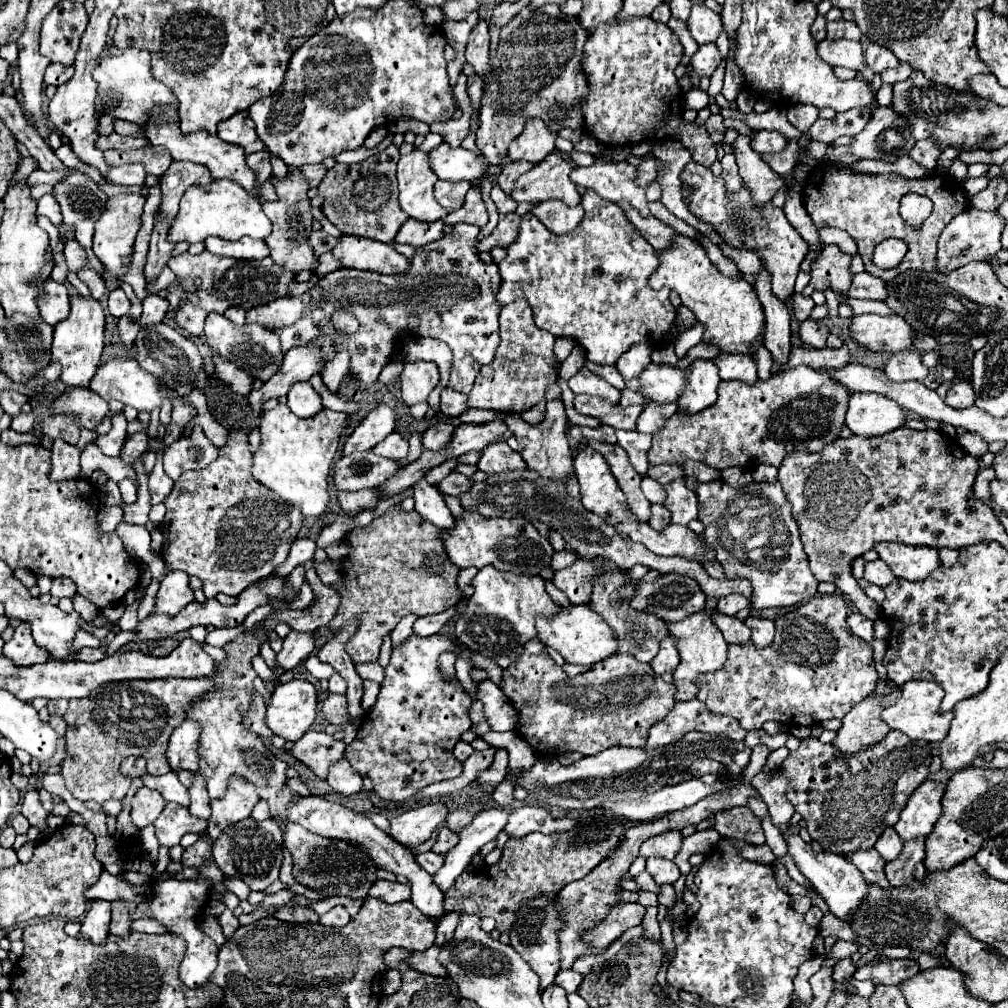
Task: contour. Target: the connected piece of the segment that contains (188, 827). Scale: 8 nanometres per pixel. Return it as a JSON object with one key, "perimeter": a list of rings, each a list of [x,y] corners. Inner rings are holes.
{"perimeter":[[[168,803],[154,823],[156,837],[158,837],[160,846],[164,847],[178,845],[182,835],[186,835],[186,833],[202,835],[206,831],[206,825],[208,823],[190,817],[188,809],[182,805],[176,805],[176,803]]]}

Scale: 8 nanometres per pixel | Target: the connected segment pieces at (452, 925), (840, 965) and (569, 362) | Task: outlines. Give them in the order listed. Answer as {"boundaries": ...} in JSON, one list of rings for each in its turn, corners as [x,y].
{"boundaries":[[[[452,912],[447,914],[438,924],[434,945],[442,946],[446,941],[454,937],[454,931],[460,921],[460,913]]],[[[850,957],[836,961],[832,969],[834,969],[834,971],[832,971],[832,979],[834,979],[834,981],[840,981],[840,983],[844,983],[844,977],[846,977],[846,975],[854,975],[854,971],[856,971],[856,967],[854,967],[854,963],[852,963]]],[[[576,345],[572,353],[560,364],[559,377],[564,381],[568,381],[574,376],[583,366],[586,361],[584,350]]]]}

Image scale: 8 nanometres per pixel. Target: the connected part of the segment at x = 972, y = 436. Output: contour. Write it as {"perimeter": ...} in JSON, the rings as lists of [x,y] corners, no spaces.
{"perimeter":[[[964,433],[964,435],[960,435],[960,437],[958,437],[958,443],[960,443],[968,453],[972,453],[972,455],[976,455],[976,457],[980,457],[980,455],[984,455],[984,453],[988,451],[986,441],[984,441],[980,435],[976,435],[976,433]]]}

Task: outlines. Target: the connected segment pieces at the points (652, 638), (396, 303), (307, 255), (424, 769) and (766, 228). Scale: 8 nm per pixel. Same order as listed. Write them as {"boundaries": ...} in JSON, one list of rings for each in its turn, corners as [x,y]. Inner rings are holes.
{"boundaries":[[[[596,557],[594,559],[600,567],[602,567],[602,575],[594,579],[592,585],[592,597],[590,597],[590,607],[610,625],[610,629],[616,633],[618,639],[618,649],[616,653],[630,653],[634,655],[638,661],[642,663],[650,663],[658,649],[660,649],[660,641],[668,635],[668,627],[664,621],[660,621],[658,617],[652,617],[652,613],[640,613],[638,609],[630,607],[628,597],[632,597],[632,593],[636,589],[632,589],[632,585],[628,583],[626,571],[618,569],[616,565],[612,565],[612,561],[604,559],[604,557]]],[[[454,225],[442,239],[420,247],[410,271],[404,275],[364,273],[360,277],[356,269],[328,273],[302,297],[282,297],[252,307],[246,313],[246,323],[272,329],[280,337],[280,349],[286,353],[294,345],[308,343],[320,335],[332,335],[334,327],[330,325],[330,317],[338,309],[346,309],[360,319],[360,329],[350,337],[338,337],[336,349],[350,351],[352,369],[348,377],[358,379],[362,383],[360,387],[370,387],[378,379],[380,369],[384,369],[398,347],[398,333],[412,331],[418,337],[434,337],[444,341],[454,353],[448,387],[468,395],[480,367],[492,363],[500,343],[498,317],[502,307],[496,303],[500,273],[498,265],[480,261],[476,249],[478,233],[480,229],[476,225]],[[406,285],[428,285],[428,289],[406,293]]],[[[288,169],[284,179],[270,177],[272,185],[276,185],[276,201],[262,201],[264,213],[272,221],[272,233],[264,239],[270,247],[270,257],[276,265],[290,269],[290,271],[304,271],[314,265],[314,251],[310,247],[310,233],[312,233],[312,213],[310,213],[310,197],[308,197],[308,181],[300,177],[300,169]]],[[[412,635],[404,645],[396,647],[392,651],[390,665],[386,667],[386,677],[380,685],[376,705],[372,707],[372,711],[368,711],[364,715],[354,743],[346,747],[346,759],[350,761],[350,765],[358,773],[370,775],[370,779],[374,783],[374,791],[382,799],[404,801],[404,799],[412,797],[416,791],[420,791],[432,783],[438,783],[444,779],[454,779],[462,773],[462,763],[454,759],[452,751],[454,751],[454,745],[458,743],[460,735],[464,731],[468,731],[472,725],[472,721],[468,719],[468,709],[472,705],[472,699],[466,695],[464,687],[458,681],[442,679],[442,675],[438,671],[438,655],[444,651],[456,651],[458,655],[464,653],[466,657],[472,655],[470,649],[462,649],[462,651],[456,649],[452,645],[452,637],[440,637],[440,635],[432,635],[426,639]]],[[[690,161],[682,169],[680,181],[682,181],[682,189],[694,189],[684,199],[688,211],[694,217],[698,217],[700,221],[710,223],[714,227],[714,231],[728,245],[732,245],[736,249],[754,251],[758,257],[760,257],[760,249],[764,249],[764,257],[760,257],[760,259],[764,261],[764,267],[768,269],[768,273],[772,277],[772,293],[780,300],[791,297],[795,293],[794,286],[800,271],[800,263],[804,261],[804,257],[808,253],[808,243],[788,223],[784,209],[776,207],[772,201],[768,201],[768,205],[764,205],[764,209],[760,209],[760,213],[756,213],[756,209],[752,209],[752,195],[748,193],[746,185],[742,185],[742,189],[738,193],[728,195],[724,189],[724,179],[714,177],[710,169],[706,169],[694,161]]]]}

